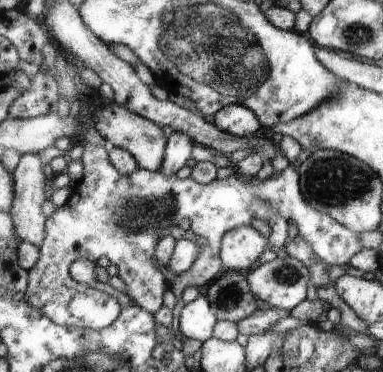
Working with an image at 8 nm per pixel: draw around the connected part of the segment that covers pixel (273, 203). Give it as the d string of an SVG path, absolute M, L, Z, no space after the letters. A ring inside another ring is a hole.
M89 143L83 147L83 176L75 184L74 192L69 200L57 207L55 212L46 218L44 243L38 247L40 257L29 271L29 286L23 298L56 324L96 331L109 326L121 314L122 306L114 296L75 282L75 279L70 275L69 268L79 259L95 264L95 260L99 260L101 254L105 258L109 258L109 262L113 266L117 266L118 276L125 283L125 290L132 301L142 309L155 314L163 307L163 294L165 294L167 287L170 287L171 292L176 298L179 298L187 286L201 288L201 286L215 281L217 276L221 276L221 270L223 270L223 266L221 266L221 238L225 236L227 231L235 227L251 225L253 218L268 223L270 215L273 212L279 212L288 224L295 224L298 236L304 238L311 245L319 260L327 265L339 266L349 263L350 258L363 248L361 236L358 233L343 226L342 223L338 223L334 218L331 218L331 215L318 211L305 200L301 194L299 173L295 167L285 163L280 164L271 176L263 180L259 179L257 175L243 177L235 172L223 179L215 177L213 182L204 185L191 177L179 179L177 175L168 177L159 171L139 168L131 174L124 175L113 164L109 164L110 155L106 147L90 145ZM171 212L173 212L173 224L179 224L187 216L190 220L191 232L197 236L203 236L207 240L207 244L200 246L201 253L196 256L191 268L176 275L173 282L169 284L161 269L155 268L151 260L155 258L156 242L169 232Z

